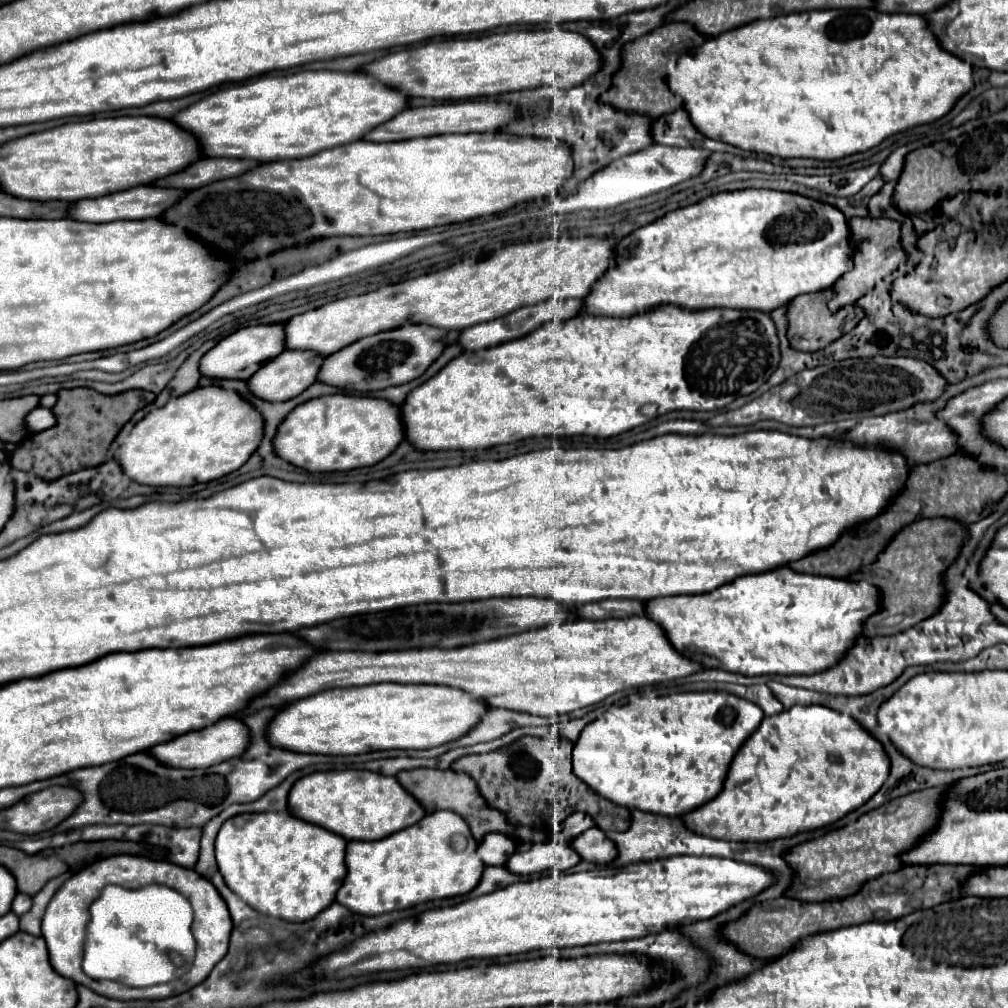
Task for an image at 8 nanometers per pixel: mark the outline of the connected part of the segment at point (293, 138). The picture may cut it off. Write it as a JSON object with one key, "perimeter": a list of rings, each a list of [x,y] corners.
{"perimeter":[[[298,71],[278,77],[258,77],[242,85],[220,89],[180,111],[172,117],[172,121],[180,123],[180,127],[196,131],[196,135],[204,139],[204,147],[208,147],[206,157],[238,157],[264,163],[310,157],[322,149],[360,141],[368,131],[408,109],[408,101],[410,97],[406,93],[386,87],[364,71]]]}

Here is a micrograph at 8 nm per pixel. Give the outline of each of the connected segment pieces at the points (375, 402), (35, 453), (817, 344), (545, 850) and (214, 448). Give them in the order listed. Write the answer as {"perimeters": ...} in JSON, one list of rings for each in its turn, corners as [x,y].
{"perimeters":[[[[336,393],[310,399],[292,409],[278,425],[272,445],[280,459],[296,467],[312,473],[330,473],[374,465],[390,455],[402,441],[400,411],[396,405],[384,399]]],[[[62,389],[56,395],[58,403],[52,407],[52,413],[56,415],[56,425],[26,437],[10,457],[10,465],[14,469],[32,473],[42,481],[54,481],[64,475],[104,463],[108,457],[108,445],[114,441],[116,433],[130,421],[130,417],[138,409],[156,399],[156,395],[140,389],[124,391],[114,397],[100,395],[92,389]]],[[[820,291],[820,293],[808,293],[808,295],[798,295],[788,303],[788,341],[790,347],[796,351],[818,351],[824,349],[828,343],[836,341],[840,335],[848,333],[856,323],[864,317],[864,311],[860,307],[844,307],[836,313],[828,313],[826,303],[832,297],[832,291]]],[[[548,841],[548,843],[520,843],[508,863],[504,865],[514,875],[532,875],[542,871],[566,871],[580,861],[576,851],[570,847]]],[[[198,387],[188,395],[170,399],[164,407],[154,409],[138,421],[126,441],[118,447],[116,459],[122,473],[140,485],[152,487],[192,487],[228,475],[242,467],[262,439],[262,417],[258,411],[240,399],[234,391],[220,387]]]]}

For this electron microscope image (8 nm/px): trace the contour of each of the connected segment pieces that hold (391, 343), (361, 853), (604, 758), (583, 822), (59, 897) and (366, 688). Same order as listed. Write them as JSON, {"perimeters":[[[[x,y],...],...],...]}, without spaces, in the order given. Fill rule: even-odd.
{"perimeters":[[[[400,327],[400,331],[384,331],[358,339],[356,343],[326,357],[316,381],[346,393],[372,393],[408,383],[420,377],[442,353],[444,333],[446,331],[436,331],[436,327]]],[[[434,811],[420,823],[380,841],[356,841],[346,847],[348,875],[336,893],[336,901],[360,915],[382,915],[408,909],[426,901],[466,895],[476,887],[484,863],[476,855],[476,841],[466,821],[454,811]],[[462,833],[468,839],[464,851],[454,851],[450,837]]],[[[724,691],[674,693],[656,699],[642,697],[636,703],[614,705],[602,717],[588,723],[580,733],[572,751],[574,775],[592,787],[592,791],[612,803],[620,803],[622,807],[680,817],[720,793],[732,757],[758,729],[762,717],[760,707],[752,707],[752,703],[744,703],[744,699],[736,699],[736,695],[726,695]]],[[[572,813],[572,815],[564,821],[562,837],[564,837],[566,841],[570,841],[570,839],[578,837],[582,831],[586,831],[586,829],[590,829],[590,827],[596,827],[596,823],[592,821],[590,815],[586,815],[586,813]]],[[[114,855],[114,857],[98,859],[98,861],[90,863],[88,867],[84,867],[82,871],[78,871],[54,893],[52,901],[46,907],[44,919],[42,919],[42,937],[46,939],[52,967],[56,967],[56,971],[60,971],[60,975],[66,975],[72,981],[86,985],[88,989],[92,989],[100,995],[120,999],[120,1001],[162,999],[162,997],[178,995],[178,993],[184,993],[184,991],[196,987],[210,975],[214,965],[226,955],[230,931],[232,931],[232,919],[228,913],[228,907],[226,907],[224,899],[220,897],[220,893],[216,891],[216,887],[208,879],[198,875],[194,869],[184,869],[184,867],[176,867],[174,863],[168,863],[168,861],[152,861],[152,859],[138,857],[138,855]],[[110,883],[122,885],[128,889],[138,889],[138,887],[144,887],[150,883],[160,883],[160,885],[168,885],[168,887],[180,891],[192,903],[192,909],[194,909],[192,933],[196,939],[196,957],[194,957],[192,969],[188,969],[186,975],[182,975],[180,979],[176,979],[172,983],[156,985],[156,987],[148,987],[148,989],[120,987],[118,983],[96,981],[96,979],[88,979],[88,975],[84,975],[80,963],[84,957],[82,953],[84,953],[84,943],[86,943],[86,927],[90,921],[88,909],[90,909],[92,901],[100,895],[100,891]]],[[[372,683],[350,689],[326,689],[290,703],[268,725],[268,741],[278,747],[322,755],[358,755],[380,749],[430,749],[464,737],[484,719],[486,713],[488,707],[480,703],[480,699],[474,699],[470,693],[456,687],[424,683]]]]}

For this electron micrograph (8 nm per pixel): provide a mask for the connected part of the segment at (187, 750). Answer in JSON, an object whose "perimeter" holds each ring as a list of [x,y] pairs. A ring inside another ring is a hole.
{"perimeter":[[[232,717],[232,719],[220,719],[220,723],[214,723],[212,727],[206,727],[204,731],[192,731],[188,735],[180,735],[168,743],[160,743],[150,749],[152,755],[160,755],[164,763],[170,767],[210,767],[216,763],[222,763],[224,759],[232,759],[242,755],[250,745],[250,729],[244,725],[244,721]]]}

